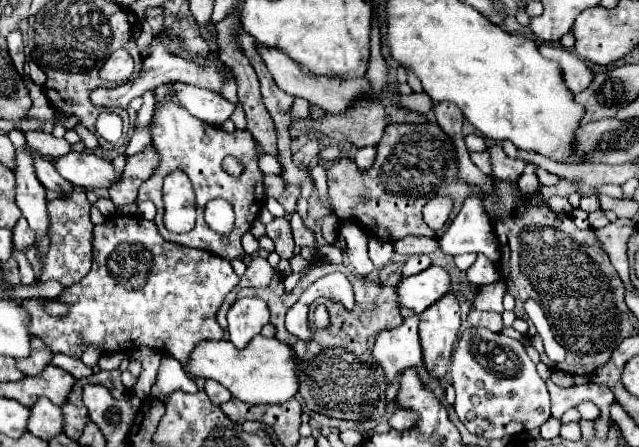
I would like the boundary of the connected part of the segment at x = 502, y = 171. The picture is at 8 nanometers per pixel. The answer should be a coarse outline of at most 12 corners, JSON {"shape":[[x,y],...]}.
{"shape":[[500,144],[488,148],[494,178],[520,178],[526,166],[506,156]]}

